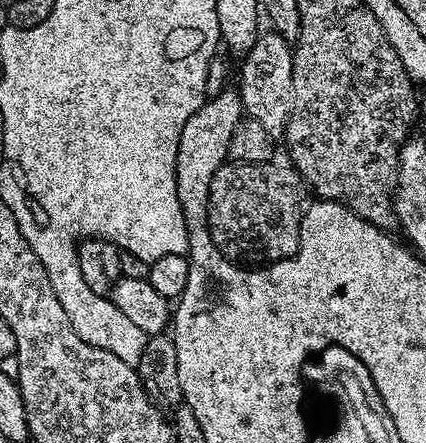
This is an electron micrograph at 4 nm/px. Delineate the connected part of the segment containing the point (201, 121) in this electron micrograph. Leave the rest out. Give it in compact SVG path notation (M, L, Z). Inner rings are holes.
M213 94L199 110L195 110L195 114L191 114L191 118L187 118L183 134L179 134L179 154L175 162L177 197L187 226L189 246L213 244L209 233L209 191L215 174L213 164L221 167L217 163L217 136L225 136L225 124L221 124L221 100Z

